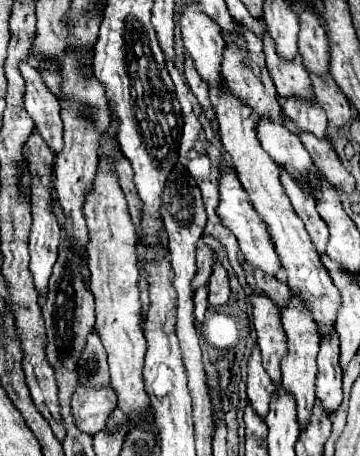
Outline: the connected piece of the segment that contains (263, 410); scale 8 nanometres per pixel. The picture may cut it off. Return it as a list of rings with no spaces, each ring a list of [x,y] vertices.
[[[255,347],[253,355],[249,357],[249,377],[247,377],[247,395],[253,411],[257,411],[259,417],[265,417],[269,411],[269,403],[275,399],[275,387],[269,379],[267,371],[261,365],[261,353]]]

